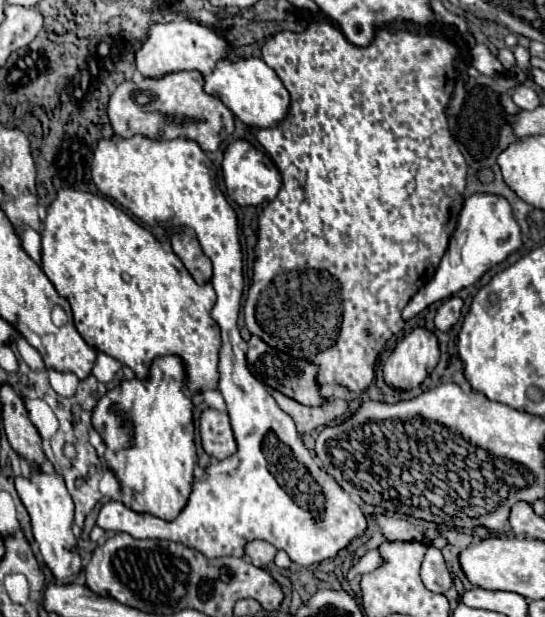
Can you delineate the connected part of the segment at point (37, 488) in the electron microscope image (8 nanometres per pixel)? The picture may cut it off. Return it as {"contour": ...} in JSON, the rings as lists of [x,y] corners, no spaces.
{"contour":[[[31,467],[33,481],[25,477],[17,477],[17,493],[31,517],[31,527],[35,541],[39,545],[45,567],[53,573],[57,581],[75,581],[81,573],[81,555],[77,547],[77,539],[73,535],[73,501],[65,489],[63,477],[59,473],[45,473],[37,467]]]}

